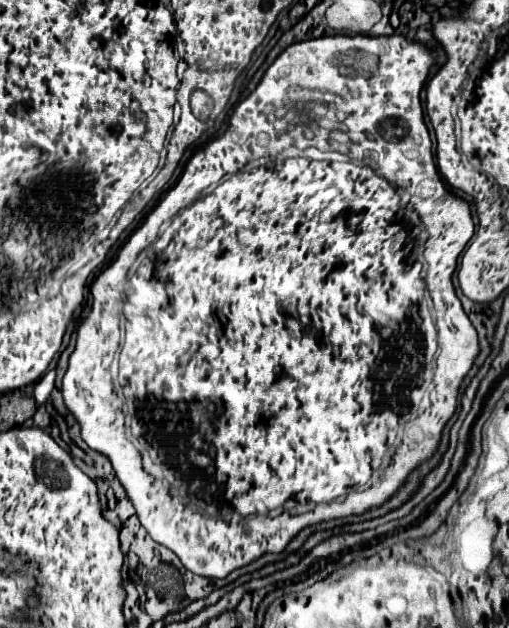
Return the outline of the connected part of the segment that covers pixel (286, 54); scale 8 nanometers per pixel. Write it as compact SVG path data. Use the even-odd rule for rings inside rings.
M339 33L339 35L331 35L331 36L329 36L329 35L327 35L327 36L322 36L322 37L319 37L319 38L316 38L316 39L310 39L310 40L307 40L307 41L301 41L301 42L295 42L295 43L293 43L293 44L291 44L291 45L289 45L289 47L287 47L287 49L285 49L285 51L283 51L283 53L281 53L281 55L279 55L279 57L277 57L277 59L275 59L275 63L273 63L273 65L271 65L271 67L269 67L269 69L267 69L267 73L265 73L265 75L263 75L263 79L261 79L261 83L259 83L259 85L257 85L257 89L255 89L255 91L253 91L253 93L251 93L251 95L249 95L249 97L247 97L247 99L245 99L245 101L243 101L243 103L241 103L241 105L239 105L239 107L237 107L237 109L235 109L235 111L233 111L233 115L231 115L231 121L229 121L229 129L227 129L227 130L226 130L226 132L225 132L225 133L223 133L223 135L221 135L221 137L217 137L217 139L213 139L213 141L211 141L211 143L209 143L209 145L207 145L207 147L203 147L203 149L199 149L199 151L197 151L197 153L195 153L195 155L193 155L193 157L191 157L191 161L189 161L189 163L187 163L187 167L185 167L185 173L183 173L183 174L182 174L182 175L181 175L181 177L180 177L180 179L179 179L179 181L178 181L178 182L177 182L177 184L176 184L176 185L175 185L175 186L174 186L174 187L173 187L173 188L174 188L174 189L170 189L170 190L168 190L168 191L167 191L167 192L166 192L166 194L164 194L164 196L163 196L163 198L162 198L162 199L161 199L161 201L160 201L160 202L159 202L159 203L158 203L158 205L157 205L157 206L156 206L156 207L155 207L155 208L154 208L154 209L153 209L153 210L152 210L152 211L151 211L151 212L153 212L153 213L150 213L150 214L148 214L148 215L147 215L147 217L146 217L146 218L145 218L145 220L144 220L144 222L143 222L143 223L142 223L142 225L141 225L141 226L140 226L140 227L139 227L139 228L138 228L138 229L137 229L137 230L136 230L136 231L135 231L135 232L134 232L134 233L133 233L133 234L132 234L132 235L131 235L131 236L130 236L130 238L129 238L129 239L128 239L128 241L127 241L127 242L126 242L126 243L125 243L125 244L124 244L124 245L123 245L123 247L122 247L122 248L121 248L121 250L120 250L120 252L119 252L119 253L118 253L118 255L117 255L117 257L116 257L116 258L117 258L117 260L115 260L115 261L114 261L114 262L113 262L113 263L111 263L111 264L110 264L110 265L109 265L109 267L107 267L107 269L104 269L104 270L102 270L102 271L101 271L101 272L100 272L100 275L99 275L99 277L97 277L97 279L95 279L95 283L93 283L93 285L91 285L91 295L93 295L93 305L91 305L91 311L89 311L89 315L87 315L87 317L85 317L85 319L83 319L83 323L81 323L81 327L79 327L79 331L77 331L77 345L75 345L75 351L73 351L73 355L71 355L71 357L69 357L69 369L67 369L67 373L65 373L65 377L63 377L63 399L65 399L65 405L67 405L67 409L69 409L69 411L71 411L71 413L73 413L73 415L75 415L75 419L77 419L77 421L79 421L79 425L81 425L81 437L83 437L83 441L85 441L85 443L87 443L87 445L89 445L89 447L91 447L91 449L95 449L95 451L101 451L101 453L103 453L103 455L107 455L107 457L109 457L109 459L111 459L111 463L113 463L113 469L115 469L115 475L117 475L117 479L119 479L119 481L121 481L121 483L123 483L123 487L125 487L125 491L127 491L127 495L129 495L129 499L131 499L131 503L133 503L133 505L135 505L135 509L137 509L137 515L139 515L139 521L141 521L141 525L143 525L143 527L145 527L145 529L147 529L147 533L149 533L149 535L151 535L151 539L153 539L153 541L157 541L157 543L161 543L161 545L165 545L165 547L169 547L169 549L171 549L171 551L173 551L173 553L175 553L175 555L177 555L177 557L179 557L179 559L181 559L181 563L183 563L183 565L185 565L185 567L189 567L189 571L193 571L193 573L195 573L195 575L203 575L203 577L213 577L213 579L223 579L223 577L227 577L227 575L229 575L229 573L231 573L231 571L233 571L233 569L237 569L237 567L243 567L243 565L247 565L247 563L251 563L251 561L255 561L255 559L257 559L257 557L261 557L261 555L263 555L263 553L279 553L279 551L283 551L283 549L285 549L285 545L287 545L287 543L289 543L289 539L291 539L291 537L295 537L295 535L297 535L297 533L299 533L299 531L301 531L301 529L303 529L303 527L307 527L307 525L311 525L311 523L313 523L313 521L321 521L321 519L329 519L329 517L341 517L341 515L343 515L343 513L345 513L345 515L353 515L353 513L363 513L363 511L367 511L367 509L369 509L369 507L375 507L375 505L381 505L381 503L383 503L383 501L385 501L385 499L389 499L389 497L391 497L391 495L393 495L393 493L396 493L396 492L397 492L397 490L398 490L398 489L399 489L399 488L400 488L400 487L401 487L401 486L402 486L402 485L403 485L403 484L404 484L404 482L405 482L405 480L406 480L406 478L407 478L407 476L408 476L408 475L409 475L409 473L410 473L410 472L411 472L411 471L412 471L412 470L413 470L413 469L415 469L415 468L416 468L416 467L417 467L417 466L419 466L419 465L420 465L420 464L421 464L421 463L422 463L422 462L423 462L423 461L425 461L425 460L427 460L427 457L429 457L429 455L431 455L431 453L433 453L433 451L435 451L435 449L437 449L437 445L439 445L439 437L441 437L441 429L443 429L443 425L445 425L445 423L447 423L447 421L449 421L449 417L451 417L451 415L453 415L453 411L455 411L455 407L457 407L457 389L459 389L459 385L461 385L461 381L463 381L463 377L465 377L465 375L467 375L467 373L469 373L469 369L471 369L471 365L473 365L473 359L475 359L475 357L477 357L477 353L479 353L479 341L477 341L477 331L475 331L475 327L473 327L473 325L471 325L471 321L469 321L469 317L467 317L467 315L465 315L465 311L463 311L463 307L461 307L461 301L459 301L459 297L457 297L457 295L455 295L455 287L453 287L453 281L451 281L451 277L453 277L453 271L455 271L455 267L457 267L457 257L459 257L459 253L461 253L461 251L463 251L463 249L465 249L465 245L467 245L467 241L469 241L469 239L471 239L471 237L473 237L473 221L471 221L471 209L469 209L469 203L467 203L467 201L465 201L465 199L461 199L461 197L459 197L459 195L455 195L455 194L454 194L454 193L452 193L452 192L451 192L451 190L449 190L449 189L448 189L448 188L447 188L447 186L446 186L446 184L445 184L445 183L444 183L444 181L443 181L443 179L442 179L442 178L441 178L441 175L440 175L440 174L439 174L439 173L438 173L438 169L437 169L437 166L436 166L436 163L435 163L435 160L434 160L434 157L433 157L433 153L431 153L431 137L429 137L429 131L427 131L427 127L425 127L425 119L423 119L423 107L421 107L421 99L419 99L419 95L421 95L421 89L423 89L423 85L425 85L425 81L427 81L427 79L429 79L429 71L431 71L431 67L433 67L433 65L435 65L435 61L437 61L437 59L435 59L435 55L433 55L433 49L431 49L431 47L429 47L429 45L427 45L427 43L423 43L423 41L417 41L417 39L411 39L411 37L407 37L407 35L401 35L401 33L395 33L395 35L381 35L381 37L369 37L369 35L341 35L341 33ZM311 105L323 105L323 107L325 107L325 109L327 109L327 113L325 113L325 115L323 115L323 117L313 117L313 119L309 119L309 109L311 109ZM297 149L301 149L301 150L300 150L300 151L301 151L301 152L302 152L302 155L301 155L301 156L298 156L298 157L297 157ZM223 177L227 177L227 180L225 180L225 181L224 181L224 182L222 182L222 183L221 183L221 184L219 184L219 185L218 185L218 186L217 186L217 187L216 187L216 188L215 188L215 189L214 189L214 190L213 190L213 191L209 191L209 194L208 194L208 195L201 195L201 194L202 194L202 192L203 192L203 191L204 191L204 190L205 190L205 189L207 189L207 187L209 187L209 185L215 185L215 183L219 183L219 181L221 181L221 179L223 179ZM176 214L177 214L177 217L179 217L179 219L175 219L175 221L177 221L177 223L173 223L173 225L171 225L171 227L167 227L167 229L165 229L165 231L163 231L163 233L161 233L161 235L159 235L159 232L160 232L160 228L161 228L161 226L162 226L162 225L163 225L163 223L164 223L164 222L166 222L166 221L167 221L167 220L169 220L169 219L170 219L170 218L172 218L172 217L173 217L173 216L175 216L175 215L176 215ZM145 249L147 249L147 251L145 251L145 259L143 259L143 263L141 263L141 265L139 265L139 269L137 269L137 271L135 271L135 273L133 273L133 275L131 275L131 279L129 279L129 269L131 269L131 266L132 266L132 265L133 265L133 263L135 263L135 261L137 261L137 257L138 257L138 255L139 255L139 254L140 254L140 253L141 253L141 252L142 252L142 251L143 251L143 250L145 250ZM438 339L439 339L439 357L437 357L437 371L435 371L435 351L437 351L437 347L438 347ZM433 371L435 371L435 379L433 379L433 381L435 381L435 389L433 389L433 391L431 391L431 405L429 405L429 407L427 407L427 409L425 409L425 411L423 411L423 413L421 413L421 415L419 415L419 417L417 417L417 419L415 419L415 421L411 421L411 425L409 425L409 427L407 427L407 431L405 431L405 437L403 437L403 441L401 441L401 443L399 443L399 447L397 447L397 451L396 451L396 453L395 453L395 454L394 454L394 456L393 456L393 457L391 457L391 463L389 463L389 465L387 465L387 467L383 467L383 469L381 469L381 475L379 475L379 479L377 479L377 481L373 481L373 485L371 485L371 487L369 487L369 489L365 489L365 491L353 491L353 489L355 489L355 487L357 487L357 485L359 485L359 483L366 483L366 482L367 482L367 479L370 479L370 477L371 477L371 474L373 474L373 473L374 473L374 472L375 472L375 471L377 471L377 470L379 470L379 469L380 469L380 468L381 468L381 467L382 467L382 465L383 465L383 463L381 463L381 457L383 457L383 453L385 453L385 449L387 449L387 443L389 443L389 439L395 439L395 433L397 433L397 427L399 427L399 425L401 425L401 423L403 423L403 419L405 419L405 417L409 417L409 415L413 415L413 411L415 411L415 409L417 409L417 405L419 405L419 403L421 403L421 397L423 397L423 395L421 395L421 391L425 391L425 387L427 387L427 383L429 383L429 381L431 381L431 377L433 377ZM279 373L287 373L287 377L285 377L285 379L283 379L283 381L281 381L281 377L279 377ZM115 385L118 385L118 386L119 386L119 388L120 388L120 391L119 391L119 392L118 392L118 394L117 394L117 392L116 392L116 391L115 391ZM129 402L133 402L133 403L134 403L134 404L135 404L135 409L136 409L136 410L137 410L137 411L135 411L135 413L137 413L137 417L139 417L139 423L141 423L141 425L143 425L143 429L145 429L145 431L143 431L143 437L145 437L145 439L147 439L147 441L149 441L149 443L151 443L151 445L153 445L153 447L155 447L155 449L157 449L157 451L159 451L159 457L161 457L161 459L163 459L163 461L167 461L167 465L169 465L169 467L171 467L171 469L173 469L173 471L175 471L175 475L177 475L177 477L179 477L179 479L183 479L183 481L185 481L185 483L187 483L187 485L189 485L189 487L191 487L191 485L195 485L195 489L197 489L197 491L193 491L193 495L195 495L195 497L197 497L197 499L203 499L203 501L205 501L205 503L207 503L207 505L213 505L213 503L215 503L215 505L217 505L217 507L219 507L219 509L223 509L223 505L225 505L225 503L229 503L229 505L233 505L233 509L235 509L235 511L237 511L237 513L239 513L239 515L243 515L243 517L247 517L247 515L255 515L255 519L247 519L247 521L245 521L245 523L243 523L243 525L235 525L235 523L227 523L227 521L219 521L219 519L213 519L213 517L209 517L209 519L207 519L207 521L205 521L205 519L203 519L203 515L199 515L199 513L195 513L195 511L193 511L193 509L191 509L191 507L185 507L185 505L177 505L177 503L175 503L175 499L173 499L173 495L171 495L171 491L169 491L169 487L165 487L165 485L163 485L163 483L161 483L161 481L159 481L159 479L155 479L155 477L153 477L153 475L149 475L149 473L147 473L147 471L145 471L145 469L143 469L143 459L141 459L141 453L139 453L139 451L137 451L137 449L135 449L135 447L133 447L133 445L131 445L131 443L129 443L129 441L127 441L127 437L125 437L125 425L126 425L126 430L127 430L127 428L128 428L128 427L129 427L129 424L128 424L128 421L127 421L127 418L134 418L134 417L135 417L135 416L131 416L131 415L128 415L128 413L126 413L126 412L125 412L125 413L123 413L123 411L124 411L124 410L125 410L125 408L126 408L126 407L127 407L127 405L128 405L128 403L129 403ZM285 455L287 455L287 457L289 457L289 477L285 477ZM349 491L353 491L353 493L351 493L351 495L349 495L349 499L347 499L347 497L345 497L345 503L341 503L341 501L333 501L333 503L331 503L331 507L329 507L329 503L325 503L325 499L327 499L327 501L331 501L331 499L337 499L337 497L343 497L343 495L347 495L347 493L349 493ZM303 496L307 496L307 499L309 499L309 500L311 500L311 503L321 503L321 505L315 505L315 509L313 509L313 511L307 511L307 513L301 513L301 515L289 515L289 513L281 513L281 515L279 515L279 517L269 517L269 515L257 515L257 513L269 513L269 511L271 511L271 509L277 509L277 507L285 507L285 505L291 505L291 503L293 503L293 505L295 505L295 503L305 503L305 501L303 501Z

